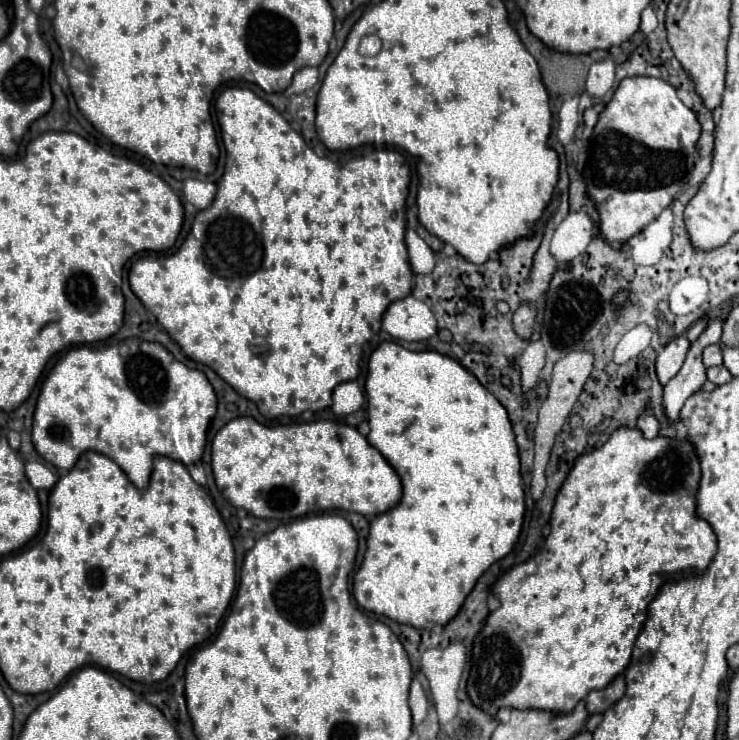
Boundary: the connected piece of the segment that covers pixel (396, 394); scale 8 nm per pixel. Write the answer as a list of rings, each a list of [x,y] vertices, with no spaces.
[[[395,341],[381,343],[369,357],[369,373],[365,381],[365,393],[367,393],[367,417],[369,417],[369,443],[381,451],[381,455],[387,459],[387,463],[397,471],[403,483],[403,497],[401,501],[385,511],[379,513],[371,525],[369,525],[369,539],[367,539],[367,551],[363,557],[361,567],[357,569],[353,577],[353,597],[365,611],[373,611],[377,615],[385,615],[397,623],[413,625],[417,629],[433,629],[435,625],[445,625],[449,619],[457,615],[461,609],[465,597],[471,593],[477,579],[499,559],[503,559],[515,545],[521,525],[523,525],[523,513],[525,513],[525,493],[523,493],[523,481],[519,471],[519,451],[515,443],[515,433],[511,429],[509,417],[505,407],[495,399],[493,393],[489,393],[473,373],[469,373],[457,359],[437,353],[437,351],[409,351],[397,345]]]

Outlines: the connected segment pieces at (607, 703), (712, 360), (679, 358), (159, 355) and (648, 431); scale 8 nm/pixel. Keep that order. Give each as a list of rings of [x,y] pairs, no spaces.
[[[617,675],[605,689],[597,689],[597,691],[591,691],[587,695],[587,709],[589,709],[589,713],[603,713],[603,711],[607,711],[617,699],[621,699],[623,693],[625,693],[625,677]]]
[[[707,345],[703,349],[703,365],[705,367],[713,367],[713,365],[721,365],[723,357],[721,357],[721,347],[719,345]]]
[[[685,335],[673,337],[657,355],[655,369],[657,369],[657,379],[661,385],[665,385],[683,365],[685,355],[689,351],[689,341]]]
[[[131,337],[131,339],[125,339],[117,345],[105,345],[105,347],[99,347],[99,349],[93,349],[91,345],[83,345],[83,347],[73,347],[69,349],[57,363],[55,367],[49,371],[49,375],[45,377],[43,385],[41,385],[41,393],[37,397],[37,407],[35,407],[35,415],[33,415],[33,431],[31,431],[31,439],[33,439],[33,445],[37,449],[37,453],[53,463],[57,469],[69,469],[73,467],[73,463],[79,459],[81,453],[85,451],[99,451],[107,457],[111,457],[123,471],[125,475],[131,479],[131,483],[139,489],[145,489],[149,485],[149,475],[151,475],[151,469],[153,469],[153,461],[151,457],[153,455],[165,455],[165,457],[171,457],[175,461],[181,461],[183,465],[191,465],[191,463],[197,463],[203,455],[203,447],[205,447],[205,441],[207,441],[207,427],[211,423],[211,419],[215,417],[217,413],[217,397],[215,397],[215,391],[211,387],[211,383],[207,381],[205,373],[197,371],[197,369],[189,369],[187,365],[183,365],[181,361],[177,361],[171,351],[167,347],[163,347],[161,343],[155,343],[155,341],[143,341],[143,339],[137,339],[137,337]]]
[[[647,409],[641,417],[639,417],[639,421],[637,421],[637,429],[643,433],[643,437],[647,437],[647,439],[653,439],[653,437],[657,437],[657,433],[659,433],[659,421],[653,417],[653,413]]]

